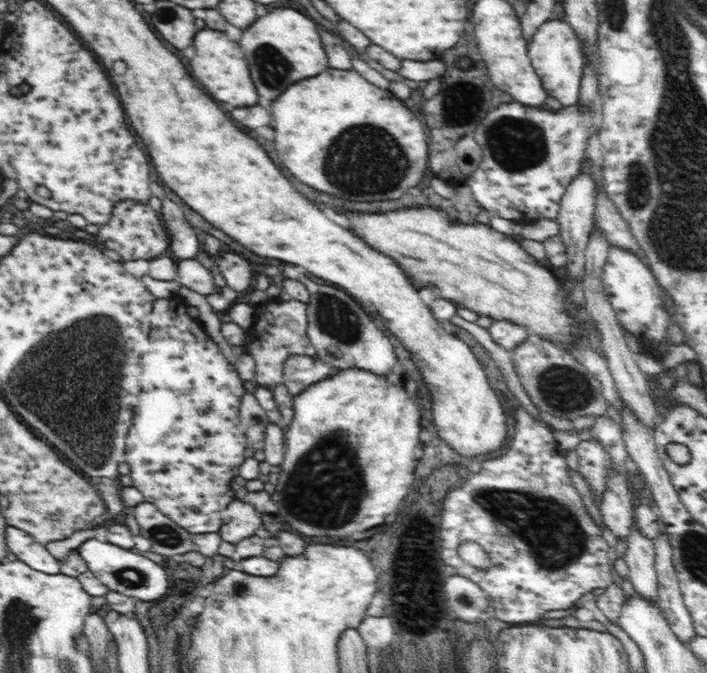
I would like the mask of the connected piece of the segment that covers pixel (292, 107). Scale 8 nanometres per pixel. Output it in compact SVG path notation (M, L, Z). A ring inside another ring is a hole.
M328 68L320 76L292 84L272 102L272 126L276 128L274 144L278 162L300 182L344 200L378 202L400 198L406 188L418 186L428 164L428 137L422 117L418 114L414 103L400 102L392 92L380 90L378 86L366 82L358 72L340 72ZM362 126L372 126L372 132L352 132L354 128Z

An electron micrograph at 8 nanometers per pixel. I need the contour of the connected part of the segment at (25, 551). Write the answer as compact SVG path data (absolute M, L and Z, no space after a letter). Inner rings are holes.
M7 526L5 542L7 543L7 550L15 554L30 568L44 574L60 573L59 560L52 556L45 545L36 542L27 532Z

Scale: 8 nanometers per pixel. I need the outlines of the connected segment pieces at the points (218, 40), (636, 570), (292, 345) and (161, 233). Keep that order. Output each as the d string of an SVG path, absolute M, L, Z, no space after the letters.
M200 30L194 38L194 46L196 56L190 60L190 74L194 80L204 84L204 90L208 90L212 98L236 108L258 104L258 92L250 80L249 64L239 44L232 42L224 32Z
M637 526L627 538L627 551L624 556L629 570L629 581L632 582L635 594L659 604L658 573L655 571L655 550L653 539L640 534Z
M288 300L288 302L276 302L266 306L256 306L255 323L249 333L254 340L247 346L247 354L250 354L255 362L255 381L259 386L273 388L283 382L282 367L284 361L292 355L306 355L314 357L317 352L311 346L307 335L308 319L306 316L307 304Z
M124 200L112 210L110 218L106 224L99 228L98 238L100 242L118 252L124 260L150 260L156 257L164 256L168 246L170 246L170 237L163 224L163 220L154 208L149 204L135 202L134 200Z

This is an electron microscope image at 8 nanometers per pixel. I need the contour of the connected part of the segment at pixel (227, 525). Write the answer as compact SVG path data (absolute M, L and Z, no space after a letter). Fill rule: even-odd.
M240 499L232 500L232 504L221 512L221 517L222 526L218 533L226 542L240 542L250 538L262 526L260 514L256 514L254 506L240 502Z

